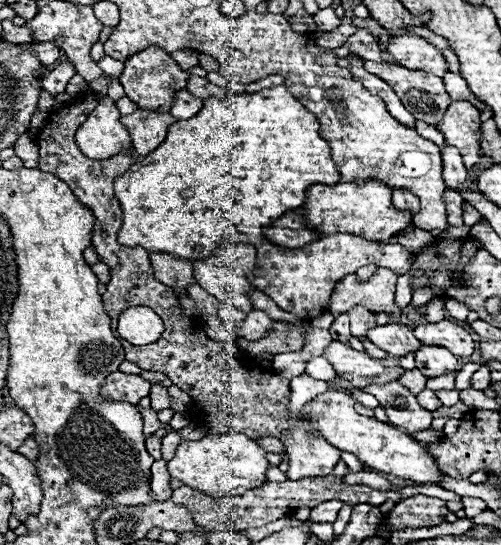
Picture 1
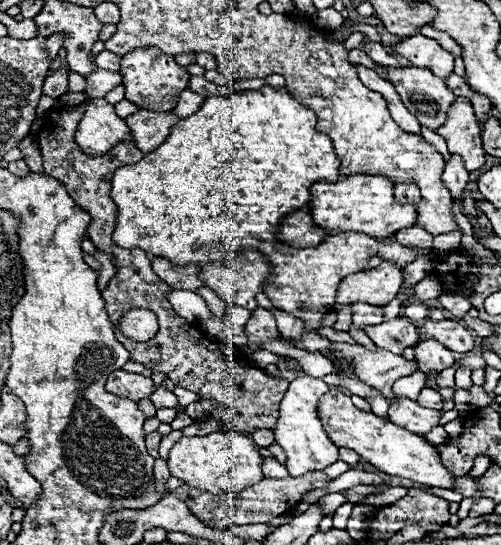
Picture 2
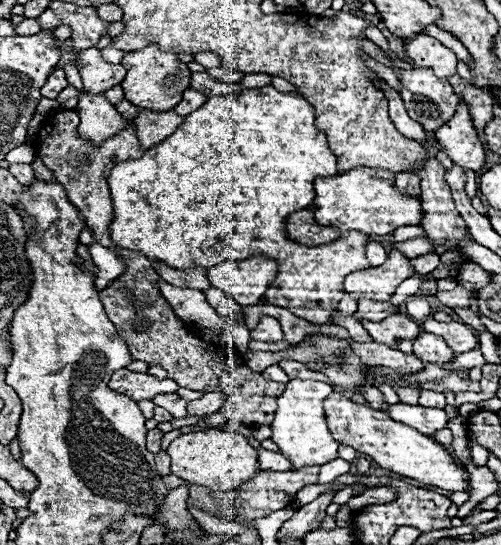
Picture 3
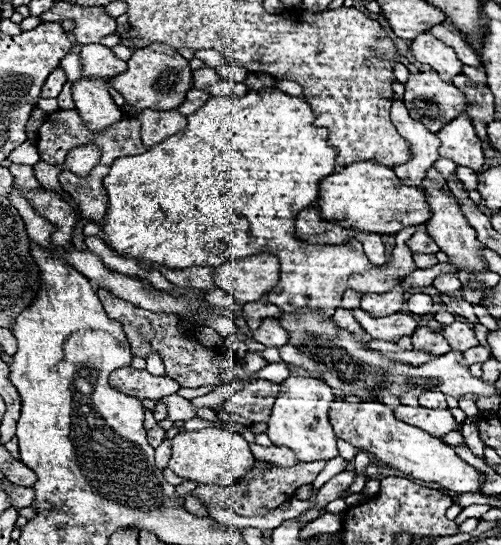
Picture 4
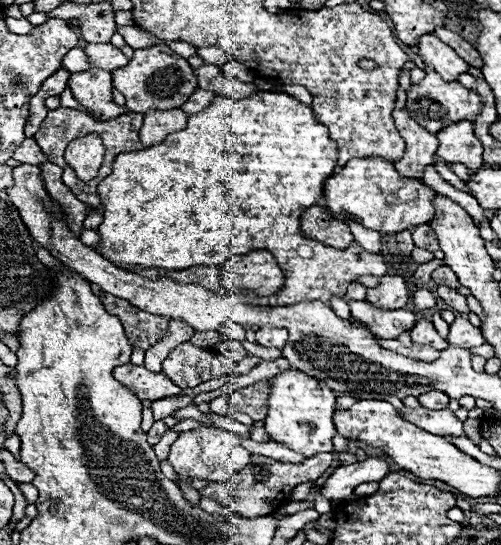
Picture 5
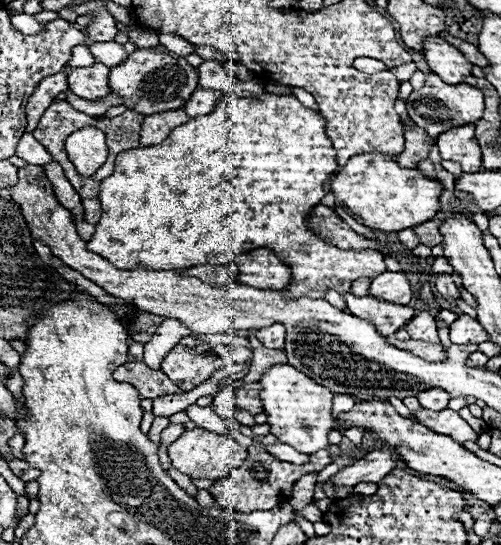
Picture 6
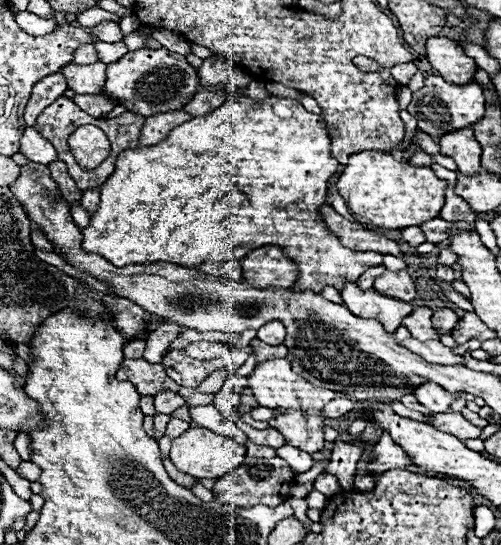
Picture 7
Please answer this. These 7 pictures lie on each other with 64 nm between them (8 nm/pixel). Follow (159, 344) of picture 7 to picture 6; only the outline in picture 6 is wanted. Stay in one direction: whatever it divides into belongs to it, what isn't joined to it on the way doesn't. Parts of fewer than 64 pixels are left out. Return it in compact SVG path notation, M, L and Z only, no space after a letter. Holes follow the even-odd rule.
M164 320L158 332L152 336L152 340L144 344L144 364L152 368L160 368L160 362L164 360L164 356L180 342L180 338L190 334L192 332L184 324L176 320Z

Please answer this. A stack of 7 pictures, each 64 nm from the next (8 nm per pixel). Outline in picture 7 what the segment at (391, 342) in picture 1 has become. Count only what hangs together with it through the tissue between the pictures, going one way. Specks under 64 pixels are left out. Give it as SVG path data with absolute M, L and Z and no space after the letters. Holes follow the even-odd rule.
M346 282L340 290L346 308L358 318L378 320L390 334L402 324L402 320L412 312L408 302L384 296L374 288L362 290L356 282Z

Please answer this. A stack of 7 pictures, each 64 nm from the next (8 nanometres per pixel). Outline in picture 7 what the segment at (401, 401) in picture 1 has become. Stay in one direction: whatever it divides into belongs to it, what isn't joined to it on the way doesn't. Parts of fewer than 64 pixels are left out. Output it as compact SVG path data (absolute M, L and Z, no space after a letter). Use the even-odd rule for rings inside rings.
M444 412L444 414L434 414L434 416L428 416L430 424L436 426L438 430L444 430L444 432L450 432L450 434L456 434L460 440L466 440L466 438L480 438L482 434L482 428L470 424L460 412Z

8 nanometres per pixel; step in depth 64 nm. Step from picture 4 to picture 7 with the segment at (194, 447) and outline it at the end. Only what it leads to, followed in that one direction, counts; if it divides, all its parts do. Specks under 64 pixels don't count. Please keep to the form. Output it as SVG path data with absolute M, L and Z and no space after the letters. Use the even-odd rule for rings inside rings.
M190 428L182 436L174 438L170 460L180 472L202 480L202 478L222 478L224 474L228 474L230 470L234 470L244 462L244 454L246 454L246 446L234 442L234 438L214 434L208 428Z

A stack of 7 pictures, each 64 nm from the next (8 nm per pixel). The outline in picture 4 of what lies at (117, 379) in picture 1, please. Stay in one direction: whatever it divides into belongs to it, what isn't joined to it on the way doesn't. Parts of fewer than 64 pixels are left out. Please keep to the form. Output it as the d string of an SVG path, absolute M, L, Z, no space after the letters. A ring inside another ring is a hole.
M122 366L110 374L110 382L128 396L140 400L160 400L164 396L176 394L178 384L166 376L152 376L146 370L136 370L132 366Z

